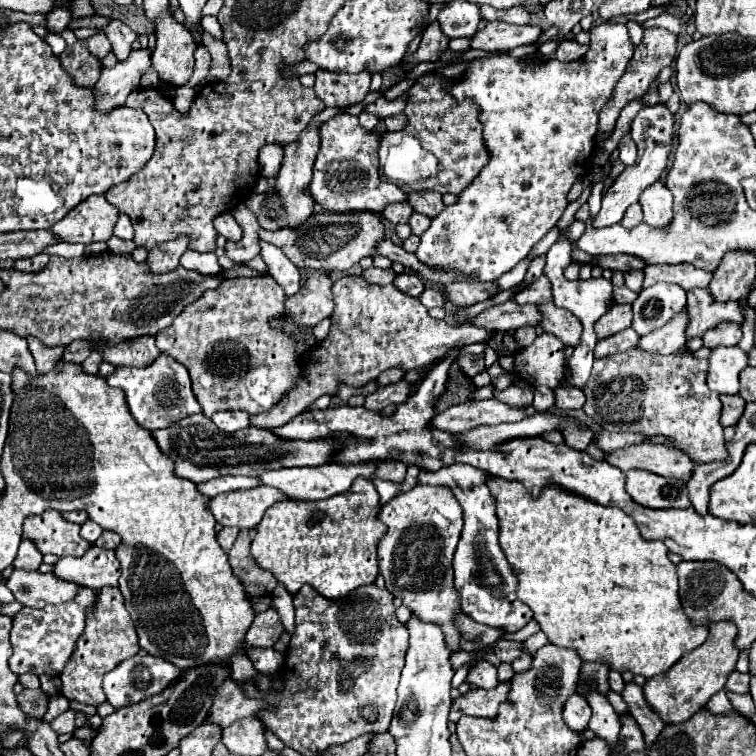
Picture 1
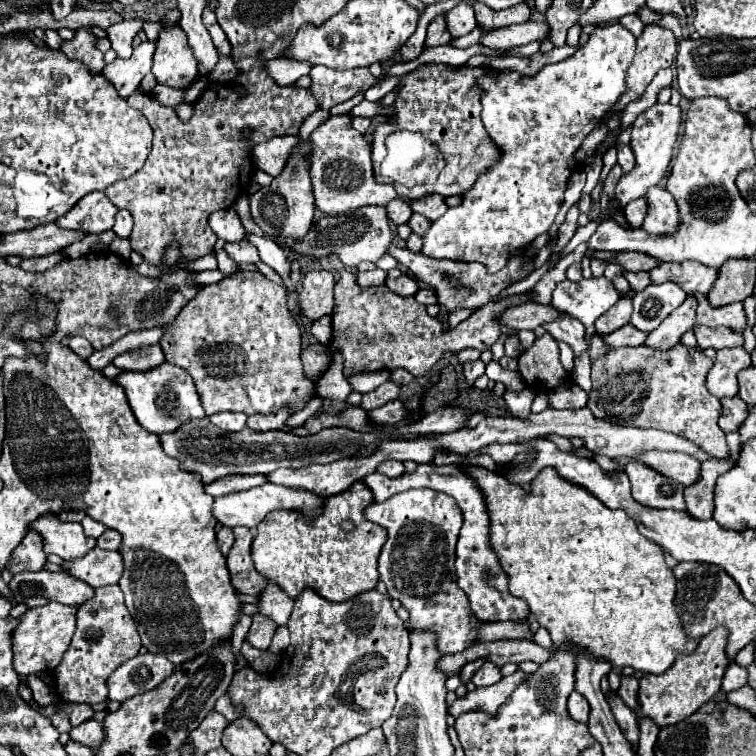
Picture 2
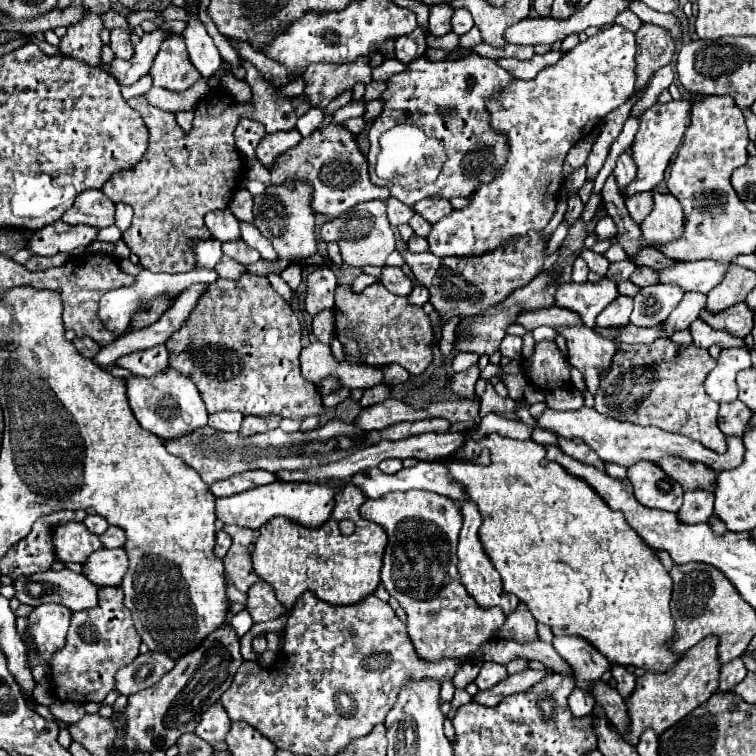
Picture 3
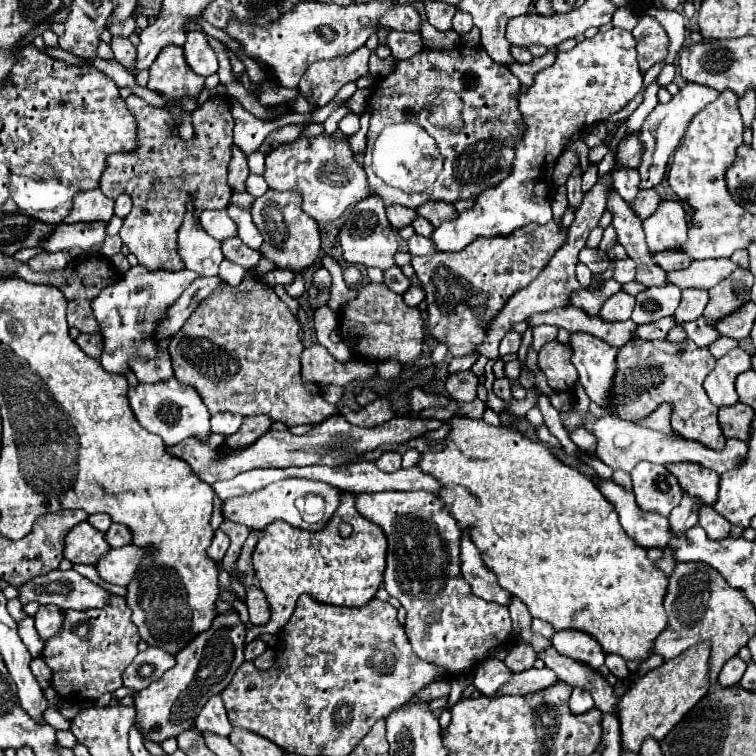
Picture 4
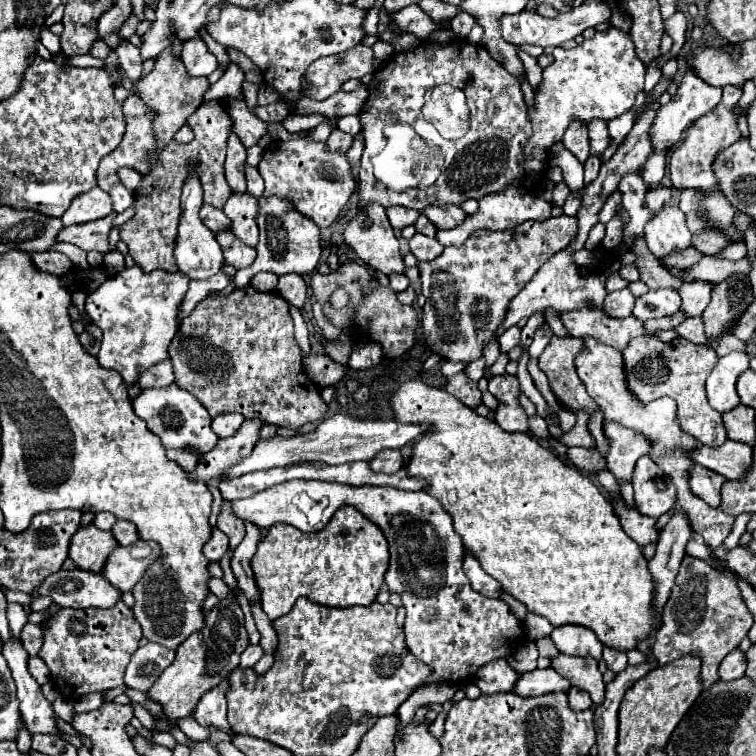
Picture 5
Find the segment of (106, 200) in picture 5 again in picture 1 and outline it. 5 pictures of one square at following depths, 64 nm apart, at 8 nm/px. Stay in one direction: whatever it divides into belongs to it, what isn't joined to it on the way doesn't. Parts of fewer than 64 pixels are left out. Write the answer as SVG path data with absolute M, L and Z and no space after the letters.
M102 194L82 200L74 210L70 210L60 222L50 230L64 242L98 242L112 236L112 228L118 220L118 208L110 206Z

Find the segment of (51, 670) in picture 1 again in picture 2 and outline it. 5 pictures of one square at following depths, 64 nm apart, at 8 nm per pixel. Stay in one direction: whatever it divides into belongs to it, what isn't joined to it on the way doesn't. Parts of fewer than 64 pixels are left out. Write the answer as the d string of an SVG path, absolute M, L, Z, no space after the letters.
M50 602L46 606L30 608L20 618L20 626L14 630L14 670L20 676L28 676L34 672L52 672L58 662L62 660L62 654L66 652L70 638L74 634L76 626L76 606L64 606L58 602Z

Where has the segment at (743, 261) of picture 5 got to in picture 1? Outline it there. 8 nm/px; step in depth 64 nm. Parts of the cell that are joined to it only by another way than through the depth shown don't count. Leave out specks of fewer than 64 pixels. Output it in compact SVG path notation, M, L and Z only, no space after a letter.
M674 264L674 266L646 266L644 268L646 280L644 288L656 284L656 282L674 282L680 284L686 292L694 288L708 288L712 280L712 272L698 270L690 264Z

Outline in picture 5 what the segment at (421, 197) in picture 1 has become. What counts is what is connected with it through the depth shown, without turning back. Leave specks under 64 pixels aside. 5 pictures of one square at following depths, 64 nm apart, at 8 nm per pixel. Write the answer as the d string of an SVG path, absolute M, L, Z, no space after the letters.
M428 206L426 210L422 210L422 214L426 214L436 228L444 228L444 230L450 230L458 226L458 222L466 220L466 212L460 206L444 206L444 208Z

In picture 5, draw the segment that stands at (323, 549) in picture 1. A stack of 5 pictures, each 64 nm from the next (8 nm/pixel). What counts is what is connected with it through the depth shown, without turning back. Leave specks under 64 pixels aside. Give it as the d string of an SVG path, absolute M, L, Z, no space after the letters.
M342 506L328 526L316 534L300 532L288 524L274 524L258 544L258 552L252 558L252 570L260 590L262 610L270 620L288 614L300 596L334 608L354 604L368 606L384 586L388 542L384 540L382 530L356 508Z

